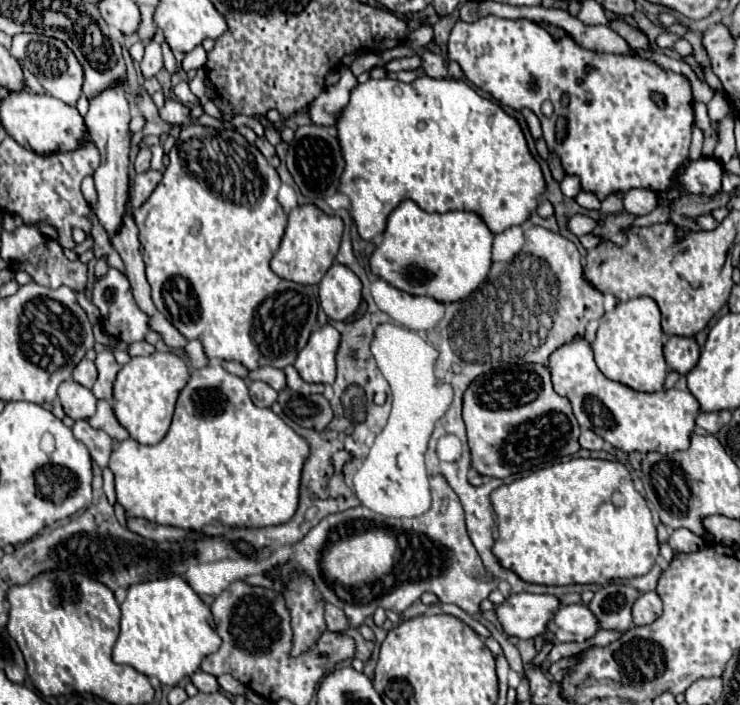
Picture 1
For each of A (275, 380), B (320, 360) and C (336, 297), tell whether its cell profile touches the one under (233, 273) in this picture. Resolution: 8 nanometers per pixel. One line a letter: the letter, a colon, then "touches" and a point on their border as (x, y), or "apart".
A: touches (266, 365)
B: touches (304, 346)
C: touches (317, 297)

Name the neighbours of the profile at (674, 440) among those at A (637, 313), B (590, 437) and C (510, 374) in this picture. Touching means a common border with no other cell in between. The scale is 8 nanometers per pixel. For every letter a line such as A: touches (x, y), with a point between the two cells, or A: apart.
A: touches (616, 380)
B: touches (595, 434)
C: touches (566, 398)

